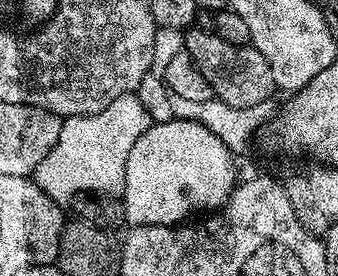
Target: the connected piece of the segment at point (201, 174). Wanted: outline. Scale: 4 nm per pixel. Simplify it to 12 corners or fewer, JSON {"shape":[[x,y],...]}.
{"shape":[[200,123],[151,124],[128,151],[125,224],[221,210],[235,154]]}

